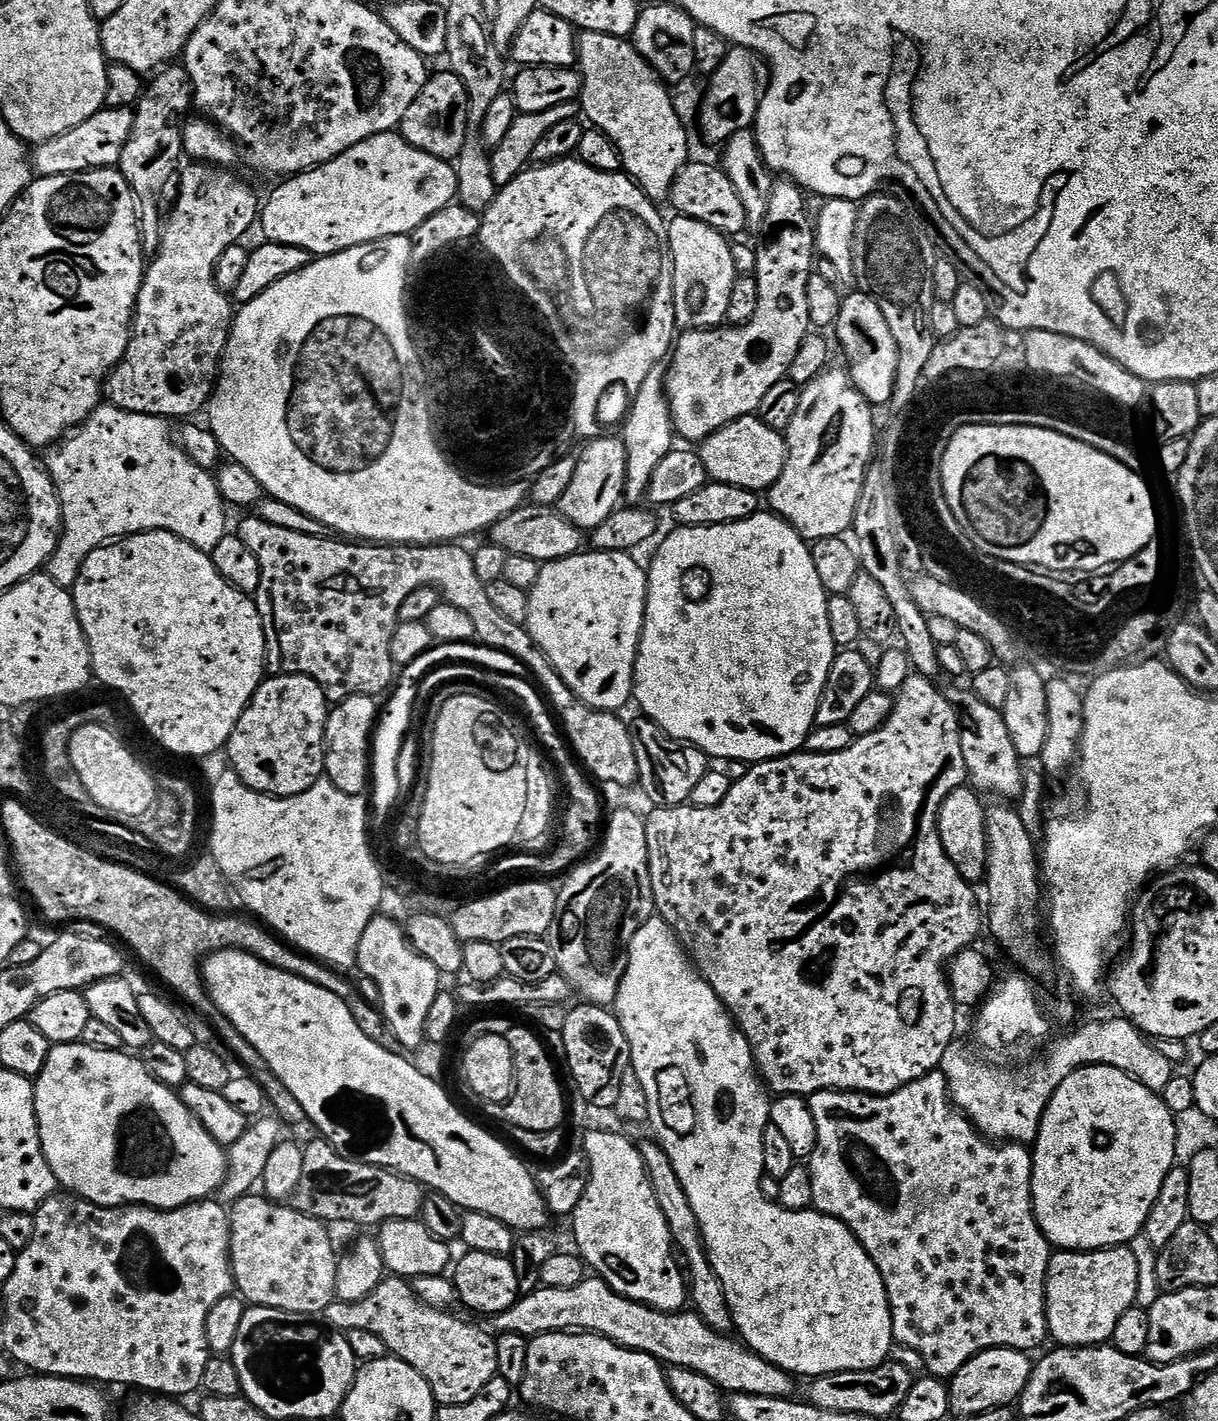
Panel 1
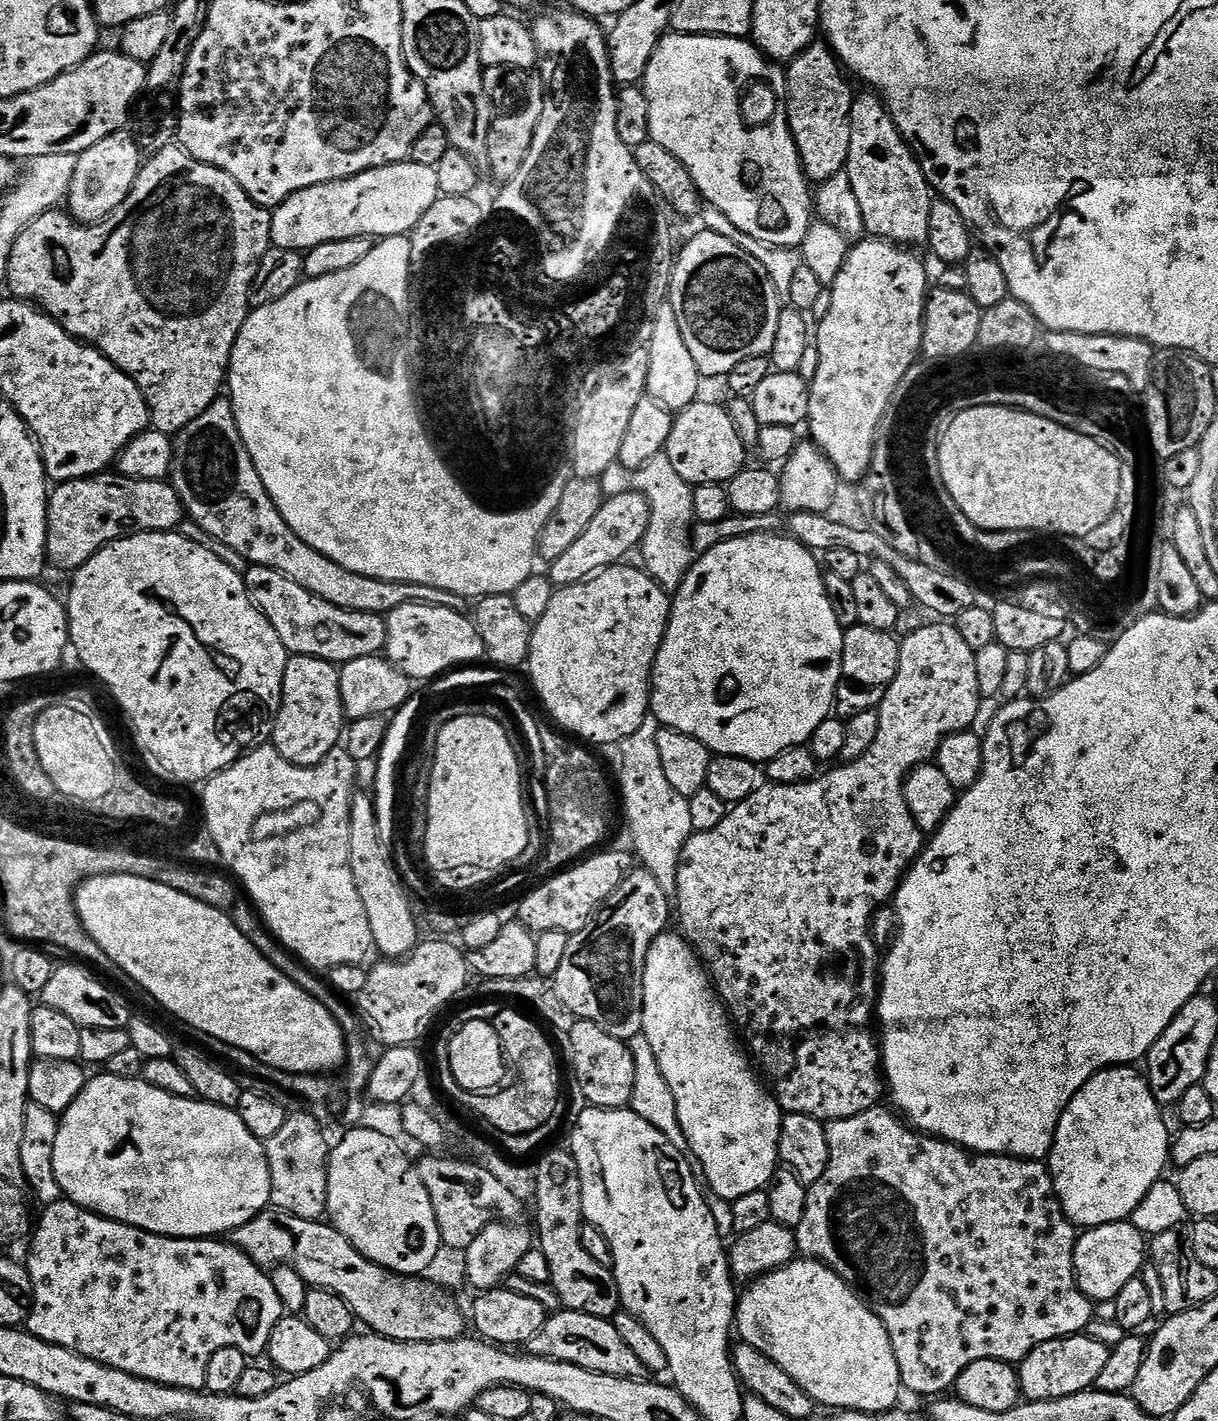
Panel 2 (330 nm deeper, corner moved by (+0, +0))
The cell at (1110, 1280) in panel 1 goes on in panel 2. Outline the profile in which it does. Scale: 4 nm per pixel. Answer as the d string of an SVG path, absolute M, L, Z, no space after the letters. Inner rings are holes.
M1128 1220L1087 1229L1077 1239L1074 1250L1074 1274L1076 1285L1080 1287L1082 1294L1093 1302L1115 1301L1122 1286L1141 1275L1141 1269L1146 1264L1144 1241L1145 1237L1139 1229Z

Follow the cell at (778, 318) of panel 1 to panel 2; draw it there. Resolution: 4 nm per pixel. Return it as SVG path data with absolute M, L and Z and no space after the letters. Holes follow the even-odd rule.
M813 42L799 58L787 65L786 75L788 125L804 167L804 175L812 182L826 181L845 171L850 154L854 91L848 85L846 69L827 43Z

